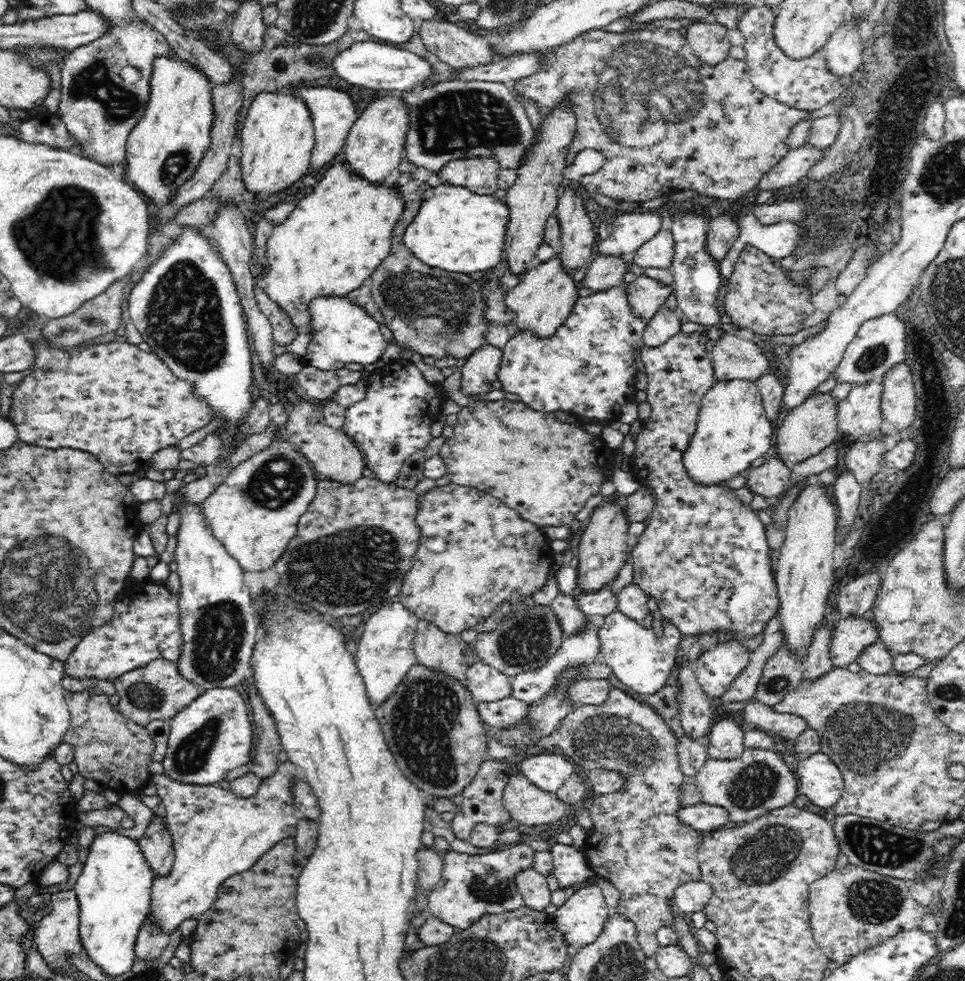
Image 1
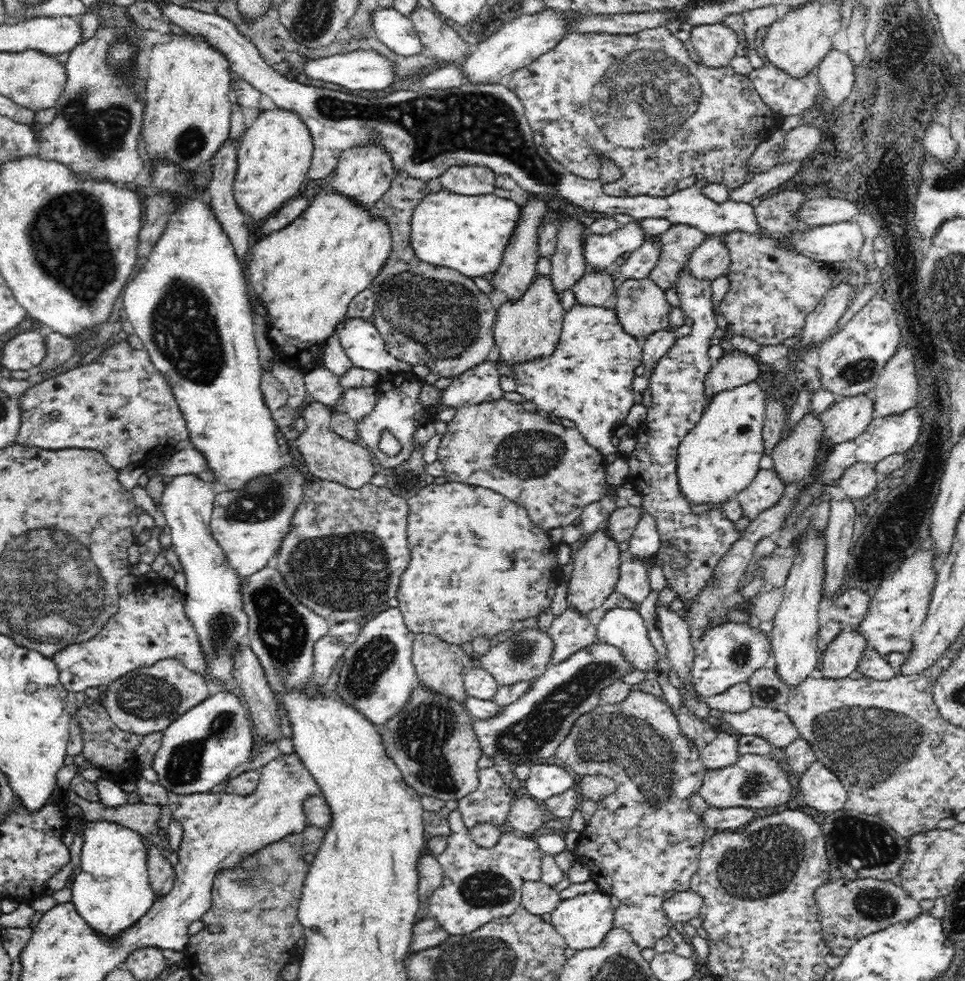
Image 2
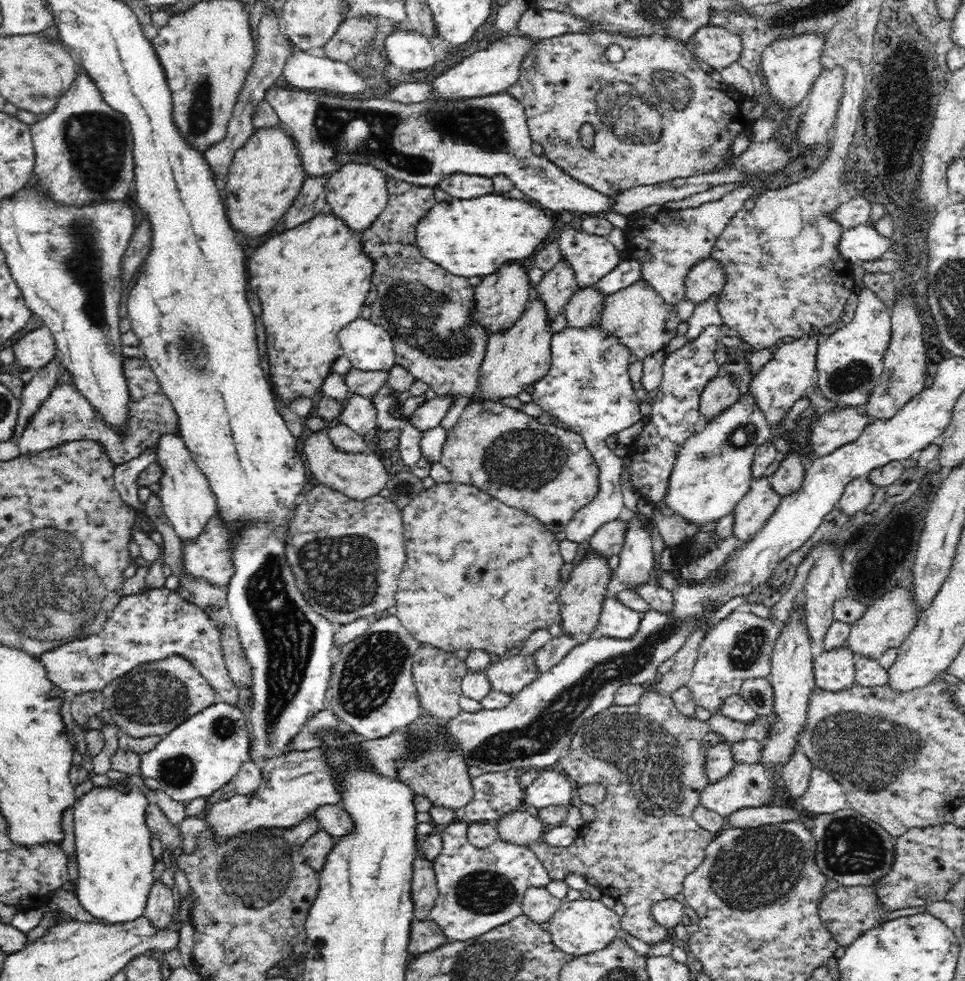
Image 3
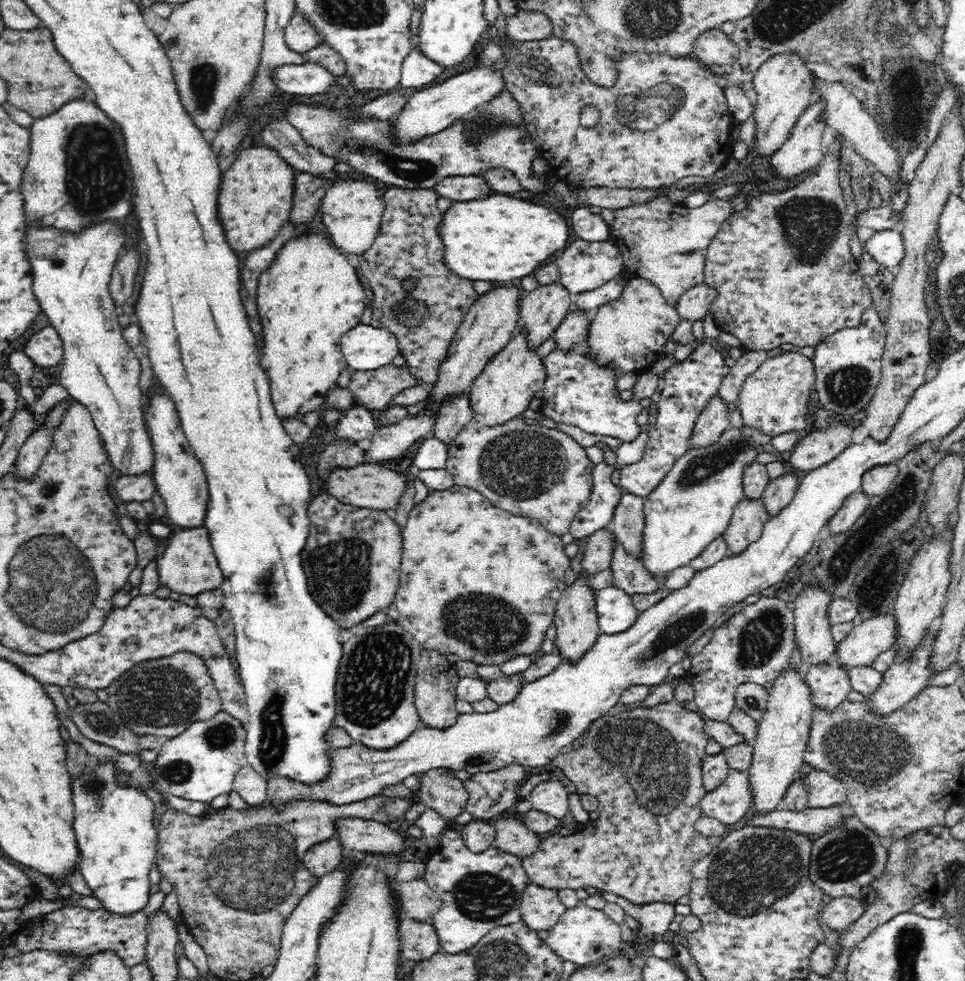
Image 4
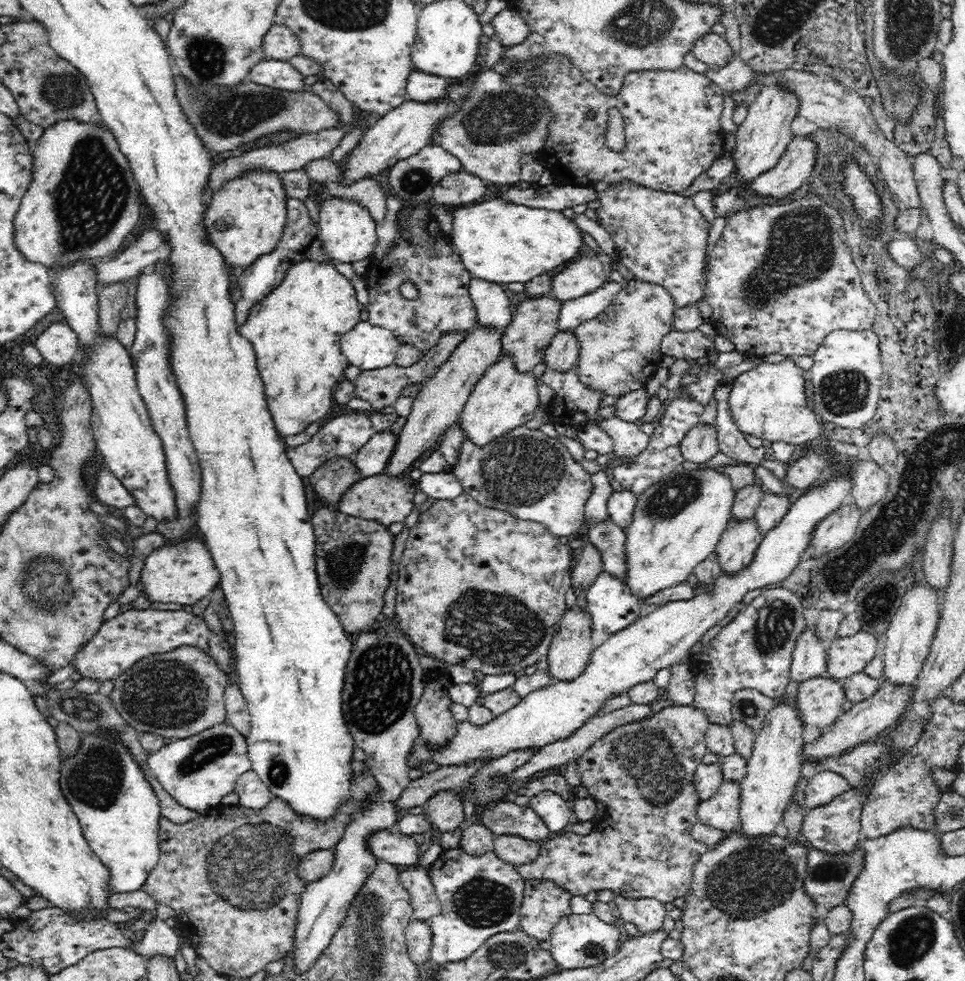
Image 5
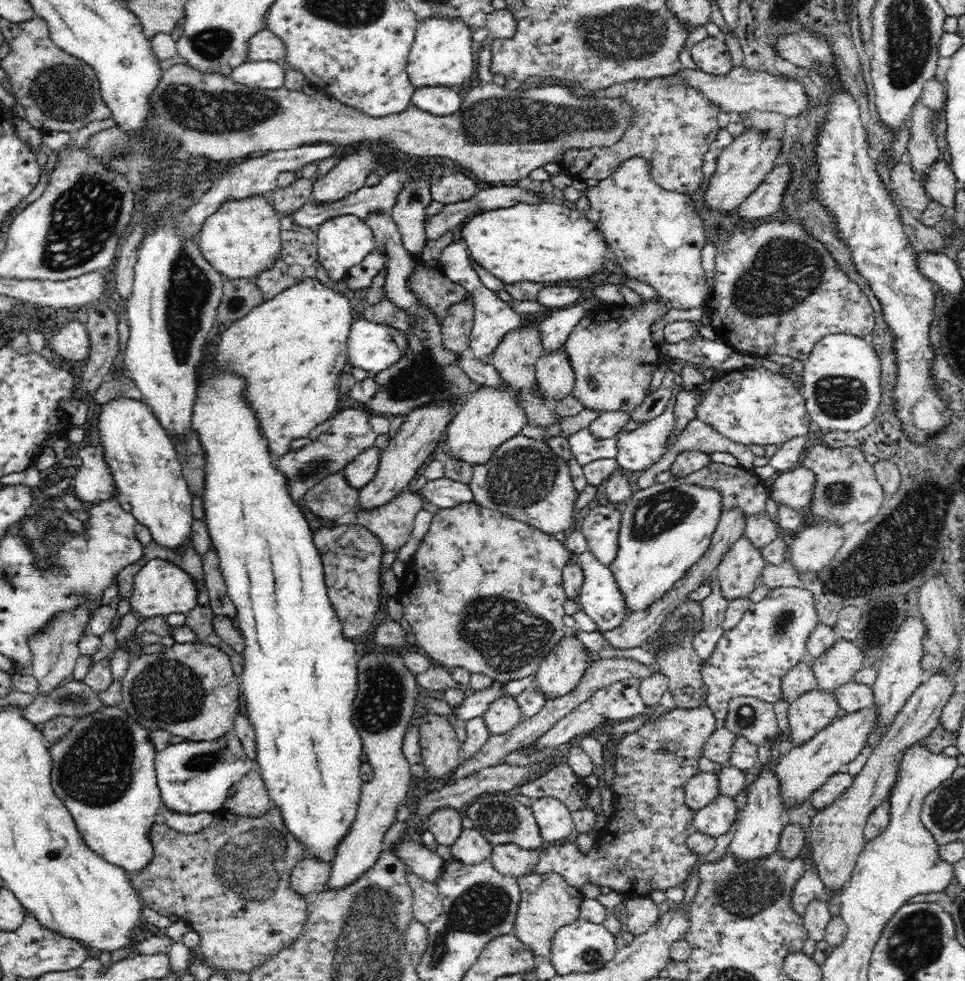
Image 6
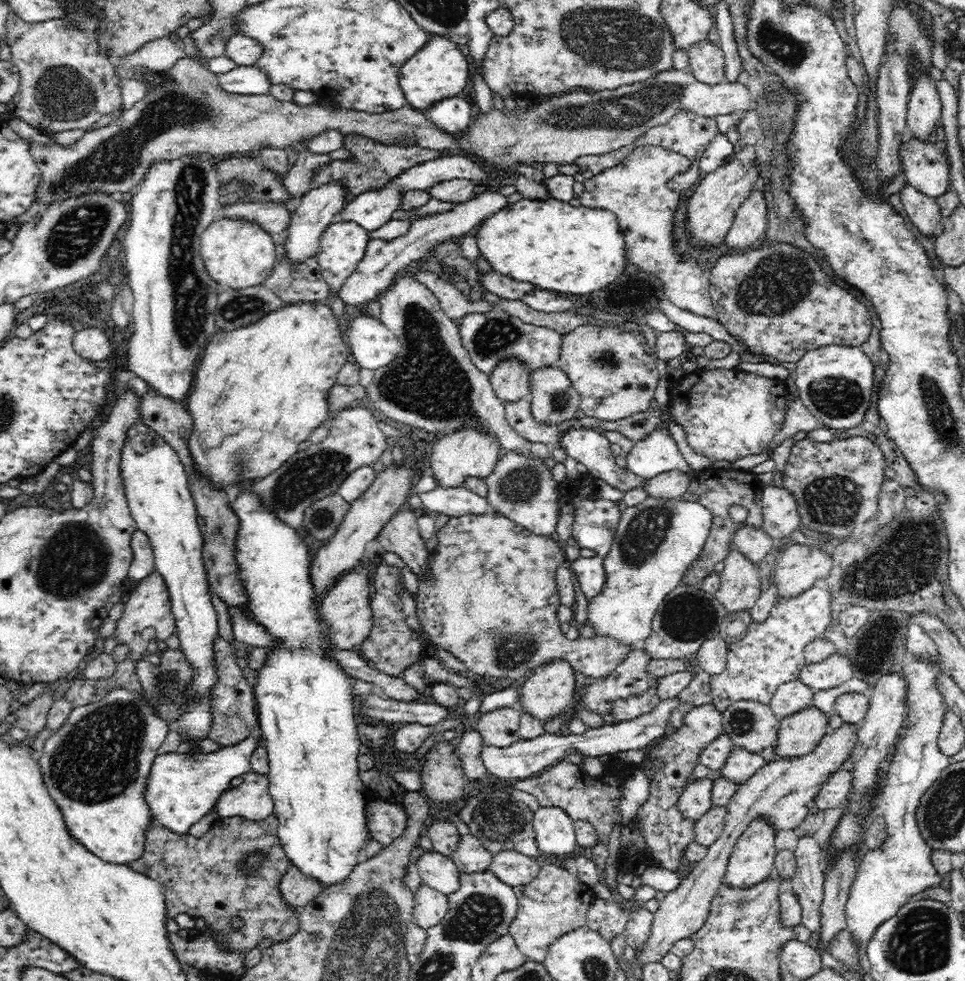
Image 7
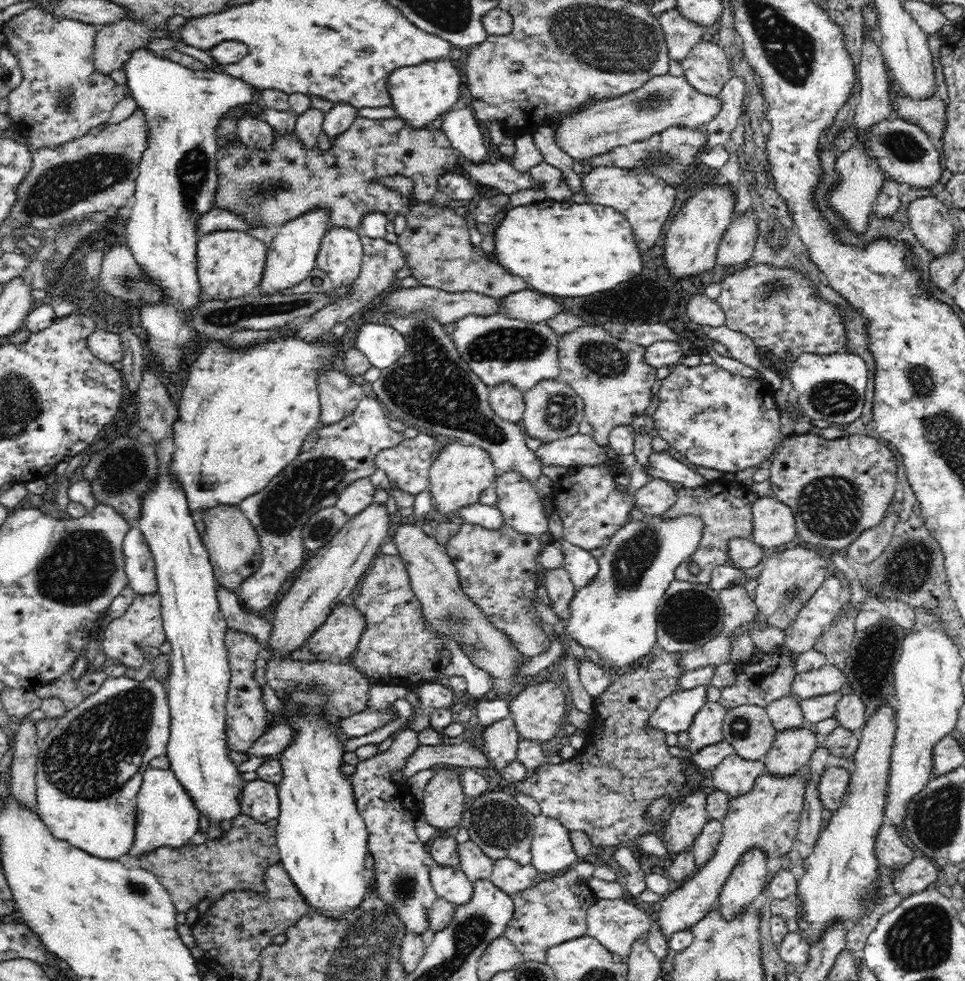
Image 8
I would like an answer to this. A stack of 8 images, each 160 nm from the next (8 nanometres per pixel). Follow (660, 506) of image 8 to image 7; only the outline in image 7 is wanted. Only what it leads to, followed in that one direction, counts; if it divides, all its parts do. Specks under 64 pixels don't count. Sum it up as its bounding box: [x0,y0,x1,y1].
[641,470,694,500]

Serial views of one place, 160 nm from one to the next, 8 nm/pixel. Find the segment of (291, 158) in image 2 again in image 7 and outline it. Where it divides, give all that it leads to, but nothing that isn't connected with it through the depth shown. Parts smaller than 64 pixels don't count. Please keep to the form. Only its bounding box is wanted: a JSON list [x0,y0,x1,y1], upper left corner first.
[201,218,278,291]

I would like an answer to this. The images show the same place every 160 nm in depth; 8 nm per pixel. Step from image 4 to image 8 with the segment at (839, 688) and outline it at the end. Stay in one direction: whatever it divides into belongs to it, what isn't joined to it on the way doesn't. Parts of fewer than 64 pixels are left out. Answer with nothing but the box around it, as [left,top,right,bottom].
[761,725,821,776]

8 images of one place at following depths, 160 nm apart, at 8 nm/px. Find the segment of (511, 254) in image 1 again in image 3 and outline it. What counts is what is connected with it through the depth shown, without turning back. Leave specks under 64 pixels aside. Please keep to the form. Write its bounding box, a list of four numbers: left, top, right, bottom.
[472,262,531,335]

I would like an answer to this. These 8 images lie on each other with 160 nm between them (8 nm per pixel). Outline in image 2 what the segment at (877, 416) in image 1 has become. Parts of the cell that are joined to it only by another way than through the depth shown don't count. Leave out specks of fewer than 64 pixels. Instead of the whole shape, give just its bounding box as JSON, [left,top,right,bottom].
[818,393,874,445]

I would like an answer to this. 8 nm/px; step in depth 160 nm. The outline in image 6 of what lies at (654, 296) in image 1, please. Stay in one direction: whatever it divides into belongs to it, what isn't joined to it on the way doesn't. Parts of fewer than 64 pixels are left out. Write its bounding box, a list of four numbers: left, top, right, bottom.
[564,297,671,412]

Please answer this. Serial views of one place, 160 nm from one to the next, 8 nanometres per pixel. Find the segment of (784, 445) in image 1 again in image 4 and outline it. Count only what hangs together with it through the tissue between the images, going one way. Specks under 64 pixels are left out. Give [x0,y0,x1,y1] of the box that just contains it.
[763,473,800,517]

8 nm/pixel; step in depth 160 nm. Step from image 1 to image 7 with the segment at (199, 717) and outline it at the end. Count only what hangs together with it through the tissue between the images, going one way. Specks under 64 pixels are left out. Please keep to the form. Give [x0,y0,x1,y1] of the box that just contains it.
[144,735,264,834]

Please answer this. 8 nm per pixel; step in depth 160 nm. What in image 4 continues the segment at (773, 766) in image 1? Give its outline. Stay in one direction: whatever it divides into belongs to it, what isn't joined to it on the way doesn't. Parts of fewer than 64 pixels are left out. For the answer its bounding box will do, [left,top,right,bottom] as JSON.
[701,769,754,824]

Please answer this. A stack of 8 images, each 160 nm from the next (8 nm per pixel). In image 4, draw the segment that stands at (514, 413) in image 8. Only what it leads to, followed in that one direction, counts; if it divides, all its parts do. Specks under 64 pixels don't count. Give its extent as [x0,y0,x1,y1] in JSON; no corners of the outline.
[520,282,576,349]

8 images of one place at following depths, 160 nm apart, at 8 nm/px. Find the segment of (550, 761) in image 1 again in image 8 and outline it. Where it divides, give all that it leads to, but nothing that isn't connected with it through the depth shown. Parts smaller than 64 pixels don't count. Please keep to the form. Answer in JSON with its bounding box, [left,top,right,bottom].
[531,814,580,872]

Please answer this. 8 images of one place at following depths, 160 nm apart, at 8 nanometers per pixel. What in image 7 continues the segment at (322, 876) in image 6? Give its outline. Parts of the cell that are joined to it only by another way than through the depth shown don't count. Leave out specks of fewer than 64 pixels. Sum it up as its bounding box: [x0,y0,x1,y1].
[279,865,323,910]

